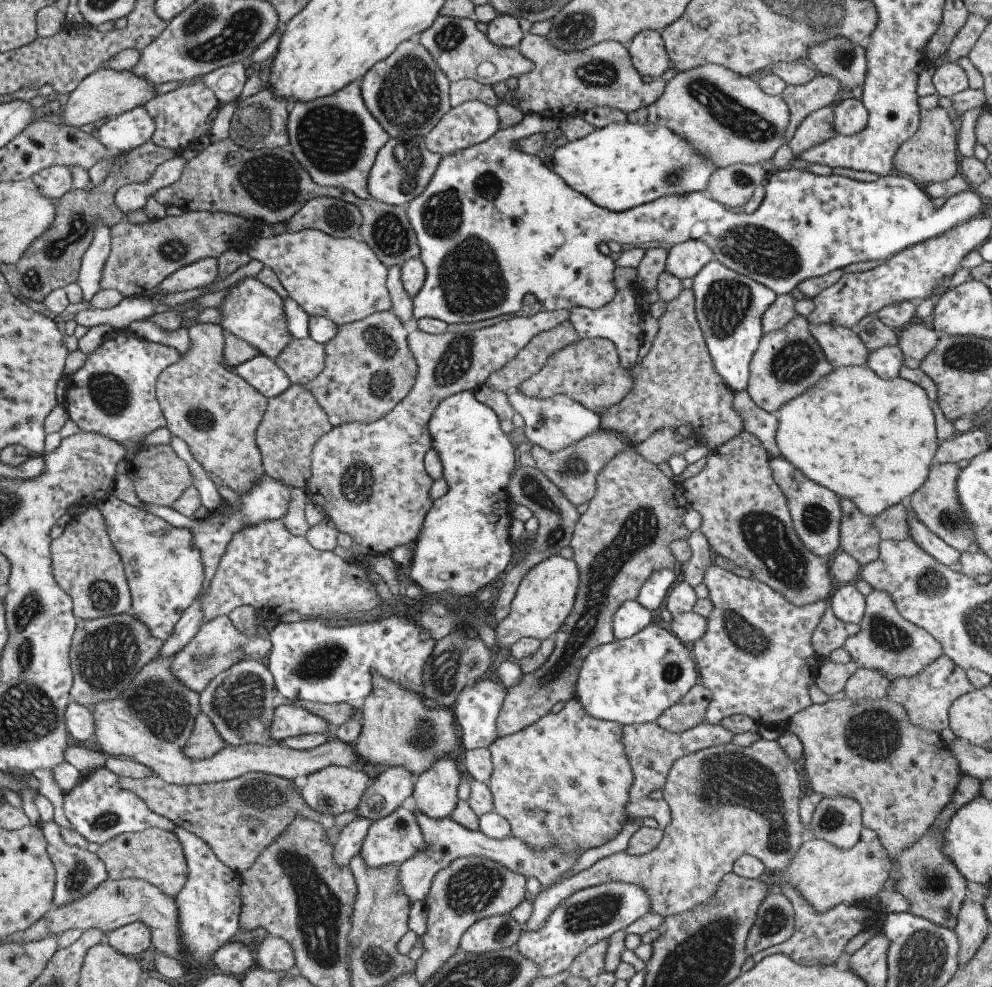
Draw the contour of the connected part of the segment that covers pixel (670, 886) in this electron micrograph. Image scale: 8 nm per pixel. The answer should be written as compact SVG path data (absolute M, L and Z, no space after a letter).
M762 738L746 747L727 743L678 758L670 766L661 789L662 799L669 807L670 821L662 830L659 844L644 855L620 851L601 858L574 876L541 890L532 902L532 913L522 925L522 930L538 930L547 915L564 898L578 890L603 883L621 881L641 887L648 896L648 912L668 917L692 909L695 905L710 903L718 882L724 874L732 872L733 861L741 854L755 856L765 869L775 873L783 870L806 837L798 815L799 779L794 765L779 743Z

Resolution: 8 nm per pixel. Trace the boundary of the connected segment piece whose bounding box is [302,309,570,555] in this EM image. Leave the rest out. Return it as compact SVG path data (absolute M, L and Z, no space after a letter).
M569 309L543 311L530 317L511 316L493 326L474 331L432 335L421 329L407 334L406 343L416 362L417 372L410 391L381 418L369 424L351 421L332 427L313 445L310 454L310 477L303 488L307 502L318 506L339 533L350 536L353 546L363 553L388 554L391 549L416 540L423 517L435 499L428 496L432 480L424 471L423 457L430 449L428 422L435 407L448 396L461 391L475 391L487 377L509 362L537 333L569 322Z

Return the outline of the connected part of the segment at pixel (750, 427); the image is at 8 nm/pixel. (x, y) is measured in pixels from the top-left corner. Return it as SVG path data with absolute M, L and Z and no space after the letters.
M746 390L737 391L734 394L732 408L743 419L742 430L756 436L771 457L779 457L780 452L774 441L777 424L776 415L759 408Z

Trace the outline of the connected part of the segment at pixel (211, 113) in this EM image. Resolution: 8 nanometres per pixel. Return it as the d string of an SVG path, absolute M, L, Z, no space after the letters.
M199 80L179 83L182 84L179 88L157 95L143 105L154 124L150 139L157 146L170 148L175 153L180 153L185 148L192 148L198 138L209 131L220 106L215 95Z

